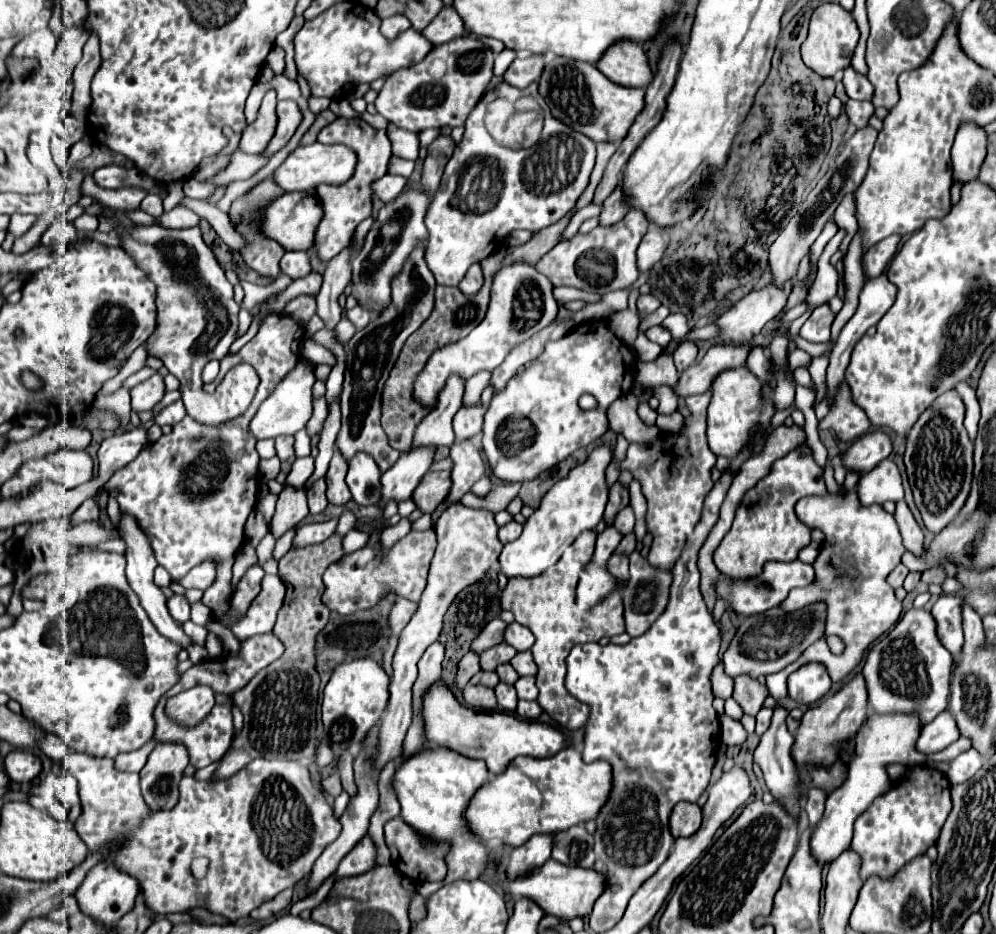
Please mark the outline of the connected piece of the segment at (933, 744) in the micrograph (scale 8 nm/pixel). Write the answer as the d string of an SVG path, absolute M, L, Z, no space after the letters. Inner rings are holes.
M945 710L945 712L941 712L941 716L937 716L933 722L929 722L921 730L921 736L917 740L917 750L925 752L925 754L941 752L949 744L953 744L957 738L959 738L957 724L955 724L953 716Z

